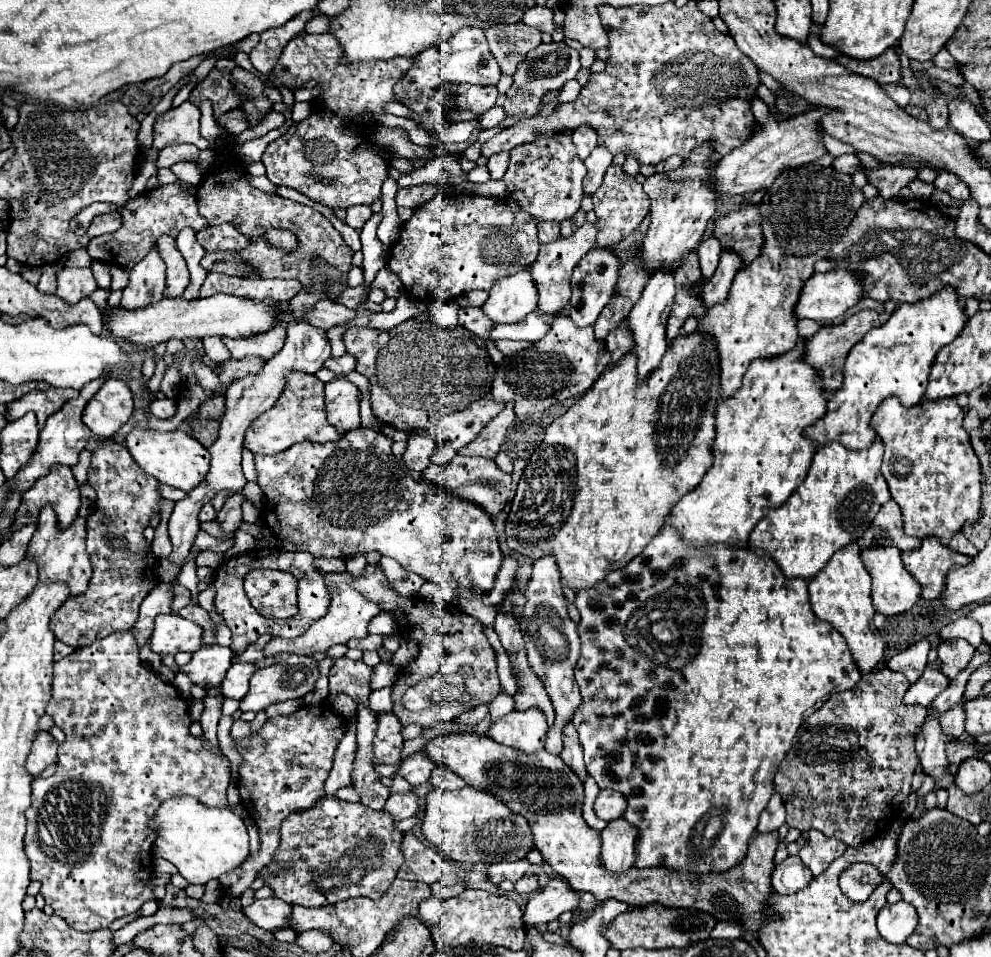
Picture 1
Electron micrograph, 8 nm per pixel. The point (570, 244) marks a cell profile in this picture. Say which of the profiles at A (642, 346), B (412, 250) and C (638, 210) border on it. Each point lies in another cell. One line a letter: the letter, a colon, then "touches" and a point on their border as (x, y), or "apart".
A: apart
B: touches (536, 257)
C: touches (596, 233)

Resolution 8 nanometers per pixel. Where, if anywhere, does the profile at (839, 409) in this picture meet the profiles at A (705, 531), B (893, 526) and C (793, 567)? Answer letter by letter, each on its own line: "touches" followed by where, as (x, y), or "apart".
A: touches (813, 422)
B: apart
C: touches (845, 446)

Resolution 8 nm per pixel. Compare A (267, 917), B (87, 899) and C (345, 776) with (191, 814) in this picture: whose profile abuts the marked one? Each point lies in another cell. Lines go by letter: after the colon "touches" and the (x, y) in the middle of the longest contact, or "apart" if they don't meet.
A: apart
B: touches (176, 797)
C: apart

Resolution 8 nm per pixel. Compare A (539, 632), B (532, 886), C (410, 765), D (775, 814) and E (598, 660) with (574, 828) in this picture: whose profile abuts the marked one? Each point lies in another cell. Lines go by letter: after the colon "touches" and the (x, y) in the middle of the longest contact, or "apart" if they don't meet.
A: touches (551, 752)
B: apart
C: touches (429, 757)
D: touches (767, 832)
E: touches (694, 871)

